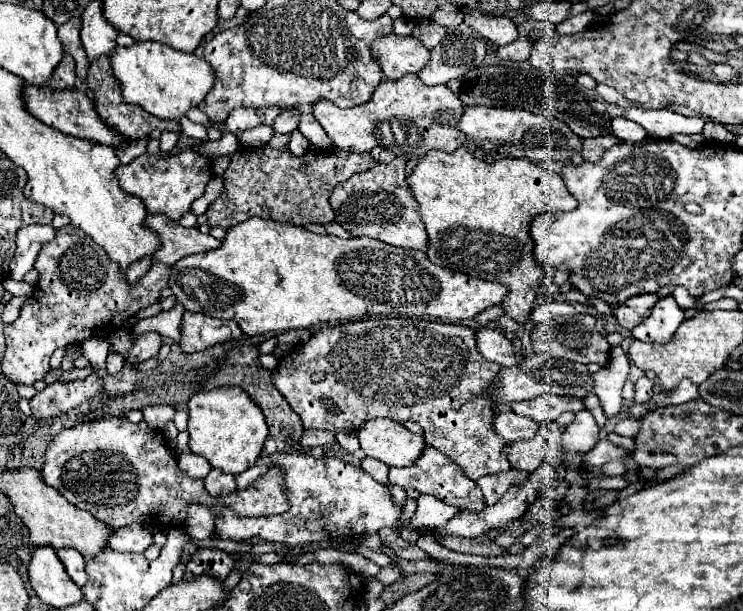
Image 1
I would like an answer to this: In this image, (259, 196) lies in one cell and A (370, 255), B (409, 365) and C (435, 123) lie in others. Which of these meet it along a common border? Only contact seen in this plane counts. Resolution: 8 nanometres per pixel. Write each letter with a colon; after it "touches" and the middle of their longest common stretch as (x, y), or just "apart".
A: touches (265, 218)
B: apart
C: touches (350, 151)

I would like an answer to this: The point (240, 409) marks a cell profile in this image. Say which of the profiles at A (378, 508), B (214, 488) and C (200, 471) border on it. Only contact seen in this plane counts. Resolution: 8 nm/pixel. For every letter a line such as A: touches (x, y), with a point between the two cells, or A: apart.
A: touches (249, 467)
B: touches (223, 471)
C: touches (203, 458)

